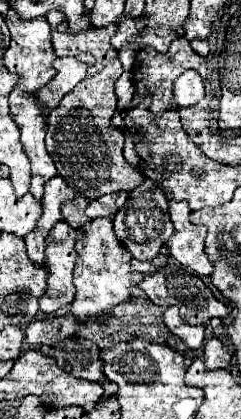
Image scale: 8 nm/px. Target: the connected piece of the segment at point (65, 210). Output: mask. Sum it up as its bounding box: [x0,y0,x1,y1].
[61,194,91,230]

